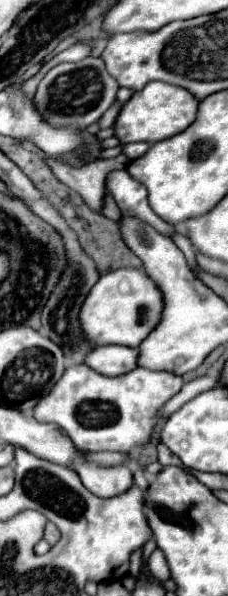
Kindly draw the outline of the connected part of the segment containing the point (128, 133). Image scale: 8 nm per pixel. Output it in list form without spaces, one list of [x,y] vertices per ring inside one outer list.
[[[155,81],[147,85],[145,89],[133,93],[133,97],[123,105],[117,121],[115,121],[115,135],[121,139],[121,143],[133,143],[133,141],[147,141],[157,143],[163,139],[169,139],[183,129],[187,129],[195,117],[197,117],[199,99],[187,93],[187,89],[175,87],[171,83]]]

